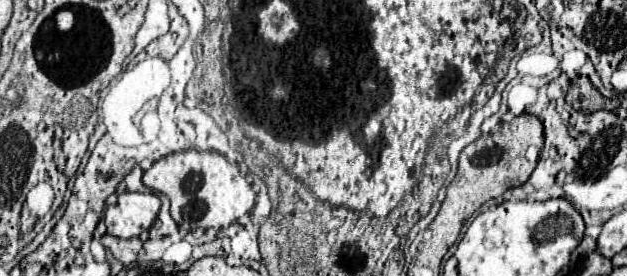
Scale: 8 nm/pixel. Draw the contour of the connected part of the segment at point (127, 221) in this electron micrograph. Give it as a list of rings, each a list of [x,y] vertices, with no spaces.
[[[124,191],[116,197],[114,205],[106,205],[104,209],[104,223],[106,223],[106,231],[114,237],[138,237],[142,231],[148,231],[150,225],[154,223],[156,215],[160,211],[160,199],[156,193],[130,193]]]

